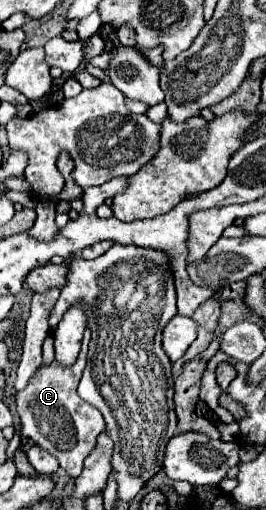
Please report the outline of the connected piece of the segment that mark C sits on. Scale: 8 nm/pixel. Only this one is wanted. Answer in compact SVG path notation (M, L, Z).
M85 330L81 354L77 362L69 368L61 368L57 362L49 366L41 366L25 390L17 392L17 414L21 418L21 434L31 438L35 444L51 452L61 468L77 478L83 470L83 460L93 452L97 436L103 432L105 422L97 408L85 404L77 394L77 384L81 380L81 372L85 366L87 356L87 344L89 344L91 332Z

